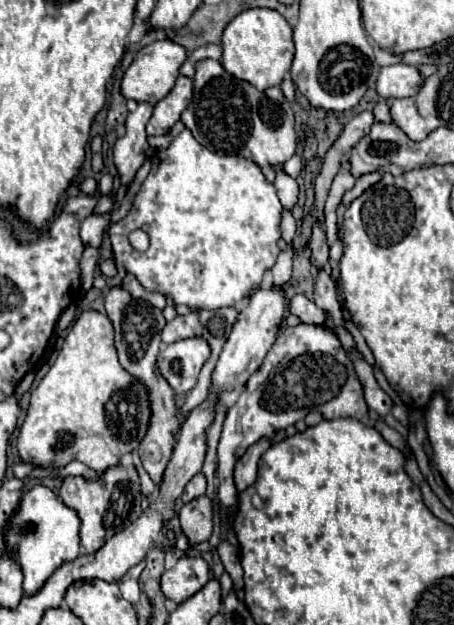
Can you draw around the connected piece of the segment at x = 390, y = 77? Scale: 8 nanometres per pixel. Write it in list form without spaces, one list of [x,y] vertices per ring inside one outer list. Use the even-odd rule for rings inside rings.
[[[393,64],[381,68],[377,92],[383,98],[411,98],[419,92],[423,76],[413,64]]]

